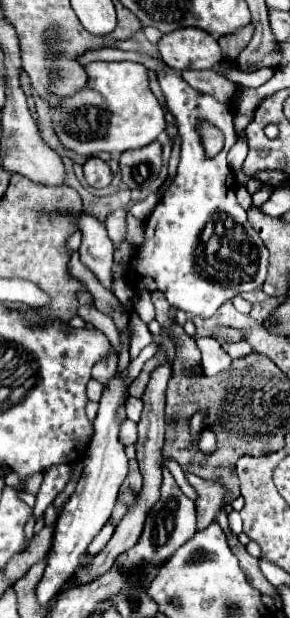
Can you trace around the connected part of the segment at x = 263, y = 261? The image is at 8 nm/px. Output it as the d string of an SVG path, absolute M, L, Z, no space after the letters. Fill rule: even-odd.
M167 69L165 73L157 73L159 85L163 89L163 95L167 99L169 111L177 119L177 127L181 133L181 161L177 175L173 183L169 185L165 197L157 203L153 213L145 221L145 239L141 247L137 249L135 257L131 257L129 263L129 279L135 285L135 289L147 289L147 291L161 291L165 293L167 301L195 317L209 319L217 313L217 309L235 297L237 293L253 291L265 283L267 269L269 269L269 251L261 243L261 237L257 237L257 231L247 223L245 209L237 203L235 199L235 175L233 169L227 165L225 155L231 149L231 145L237 141L237 135L233 131L233 105L223 105L215 101L211 95L199 93L193 87L189 87L181 73L175 69ZM207 121L215 125L223 135L225 135L225 147L215 155L213 159L207 157L203 143L201 143L201 133L199 125Z

